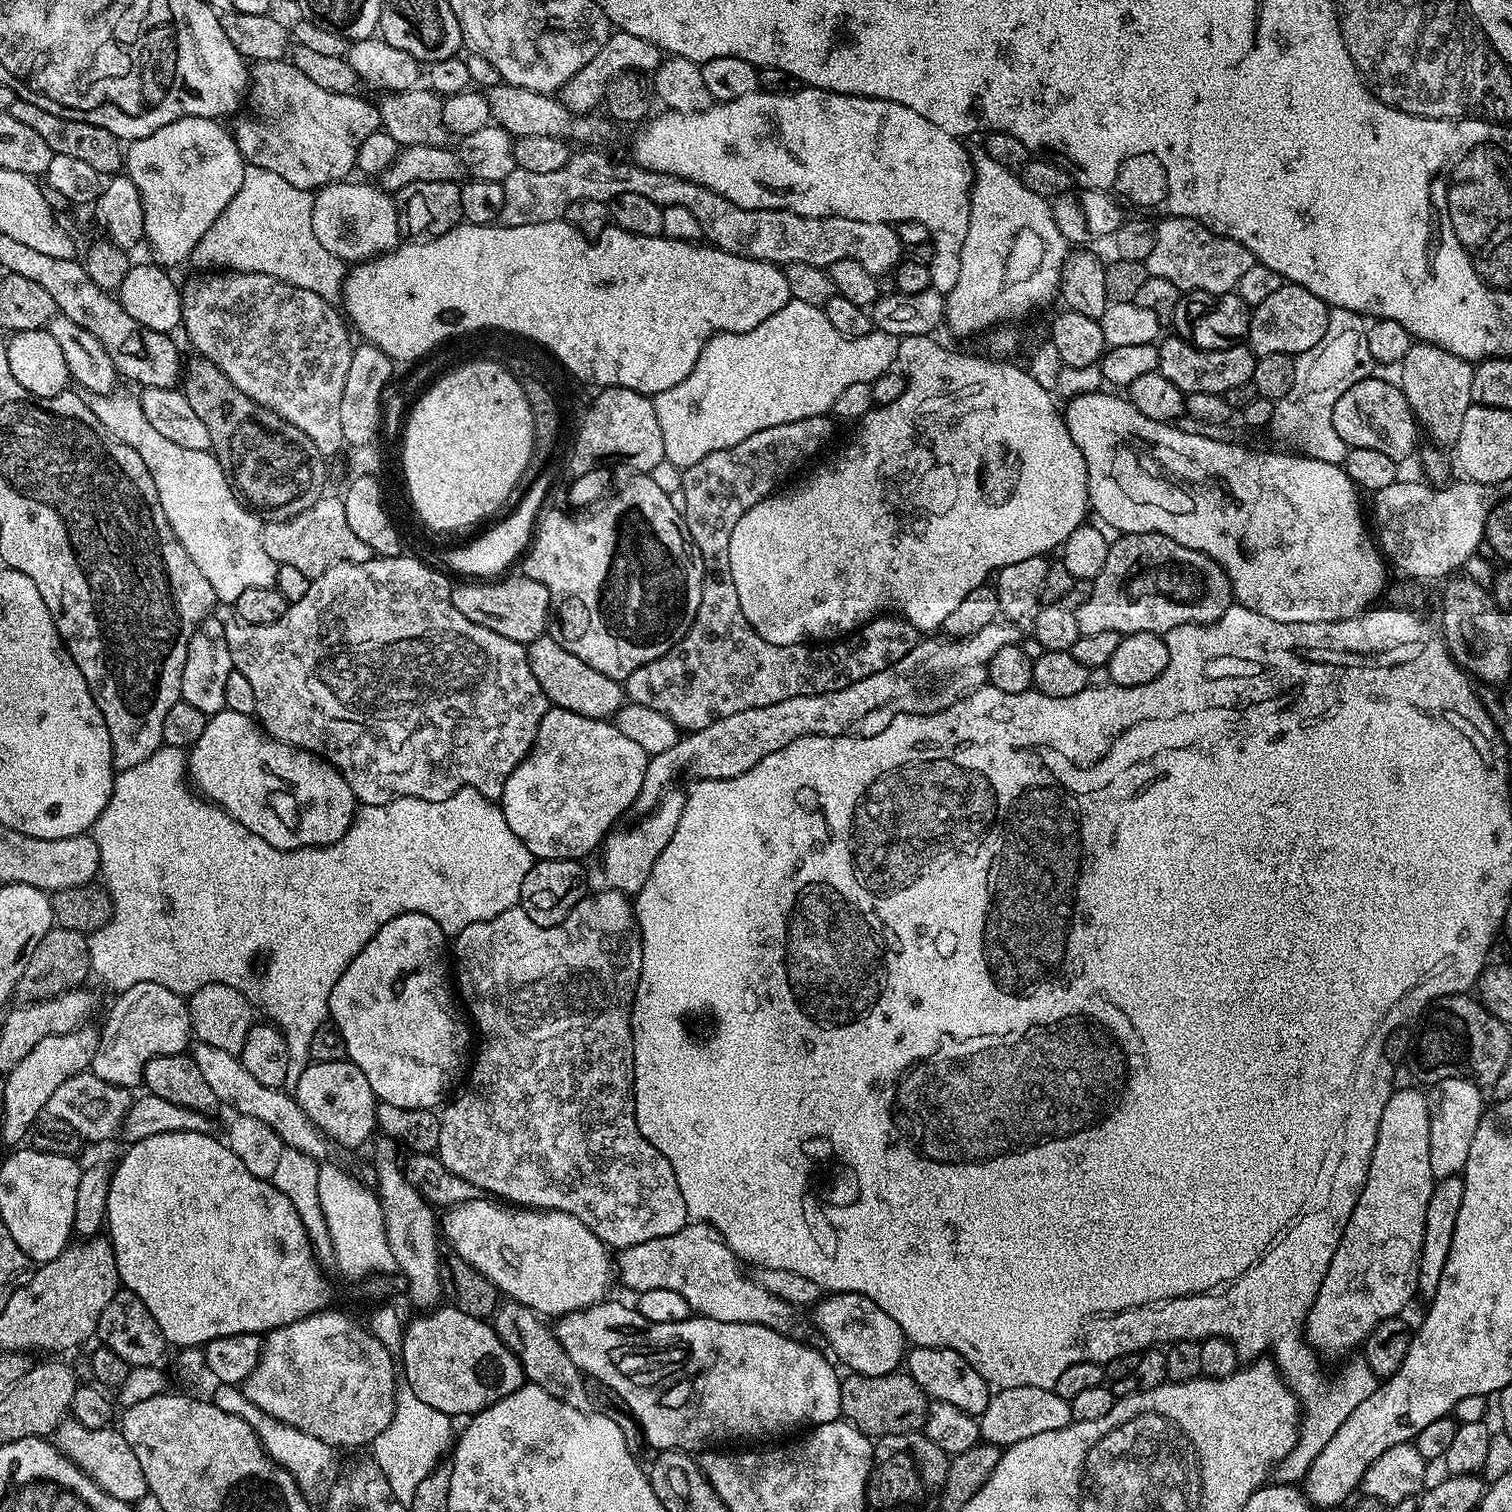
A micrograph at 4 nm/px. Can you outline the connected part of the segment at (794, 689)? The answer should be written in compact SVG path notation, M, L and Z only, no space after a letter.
M825 414L802 418L798 422L782 422L782 426L766 426L766 430L750 434L750 438L742 438L738 446L714 450L714 454L706 454L702 462L694 462L694 466L683 469L681 476L684 477L680 480L680 488L684 491L682 511L686 530L690 530L690 538L694 546L698 546L698 554L702 554L702 602L698 602L698 614L694 614L694 622L682 639L666 650L662 658L654 658L654 662L638 666L638 670L628 676L626 696L631 703L665 712L670 722L674 722L685 733L697 732L710 726L710 722L730 718L730 714L738 714L742 710L774 706L774 702L786 702L786 698L837 692L854 682L870 678L870 674L886 670L886 666L894 666L898 658L906 658L906 654L910 654L910 650L920 643L922 636L915 626L903 616L895 614L877 615L869 619L867 624L861 624L847 638L823 646L813 646L808 642L771 644L763 640L753 624L746 622L744 604L738 602L740 591L734 586L738 577L730 571L730 538L734 534L734 526L738 526L746 510L768 499L785 483L783 480L791 472L798 471L807 460L814 459L831 442L832 424L833 417Z

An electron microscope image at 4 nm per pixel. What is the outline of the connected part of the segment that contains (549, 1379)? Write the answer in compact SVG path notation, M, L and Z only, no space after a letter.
M505 1299L494 1313L494 1327L498 1338L518 1358L525 1381L542 1386L546 1394L574 1406L574 1410L592 1412L594 1400L590 1392L584 1389L584 1373L578 1366L574 1366L574 1362L570 1362L570 1354L562 1350L562 1342L558 1342L555 1331L543 1323L547 1324L537 1313L517 1300Z

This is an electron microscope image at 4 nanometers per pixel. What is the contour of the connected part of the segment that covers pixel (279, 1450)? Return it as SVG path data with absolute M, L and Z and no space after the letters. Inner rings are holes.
M217 1383L215 1387L216 1389L210 1393L212 1404L218 1406L218 1410L226 1410L226 1414L234 1414L234 1418L242 1418L242 1422L249 1424L256 1437L262 1442L264 1449L268 1451L268 1456L281 1464L296 1479L305 1496L315 1497L315 1492L323 1493L329 1487L330 1481L337 1471L337 1453L332 1445L326 1444L310 1434L302 1434L300 1428L278 1422L278 1418L270 1418L270 1414L266 1414L266 1410L258 1410L258 1406L254 1406L254 1402L250 1402L250 1398L246 1398L243 1387L222 1383Z

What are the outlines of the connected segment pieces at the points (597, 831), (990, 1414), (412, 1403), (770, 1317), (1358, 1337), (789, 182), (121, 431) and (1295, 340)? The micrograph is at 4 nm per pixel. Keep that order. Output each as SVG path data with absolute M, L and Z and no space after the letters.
M549 707L548 712L542 718L542 722L538 726L538 734L534 738L532 748L528 752L528 757L517 766L514 770L514 774L510 774L510 778L506 778L504 792L500 795L498 801L506 818L506 826L510 826L510 830L514 830L514 834L518 834L518 838L522 838L526 850L530 850L530 854L536 860L583 861L585 859L584 856L590 855L595 848L597 851L597 849L603 845L608 833L617 827L616 819L618 819L627 808L631 809L633 805L635 805L636 799L638 798L638 790L642 790L642 778L646 778L648 758L648 752L642 750L642 746L638 746L638 742L626 738L626 734L622 734L622 730L618 730L615 723L609 722L608 720L582 718L582 714L574 714L565 708Z
M1038 1386L999 1389L978 1419L981 1441L1001 1446L1017 1444L1026 1438L1034 1438L1034 1434L1046 1434L1049 1430L1062 1430L1067 1424L1073 1423L1071 1403L1053 1389Z
M397 1387L394 1418L390 1418L386 1430L382 1430L382 1434L372 1440L370 1456L382 1474L386 1474L386 1482L390 1482L390 1490L394 1490L394 1498L398 1498L398 1502L411 1505L414 1490L418 1490L422 1478L426 1478L426 1474L434 1471L437 1464L445 1459L454 1444L452 1424L453 1417L442 1414L442 1410L434 1410L434 1406L422 1402L422 1398L415 1396L408 1387Z
M689 1222L682 1230L674 1234L666 1234L666 1238L650 1238L650 1242L638 1242L629 1248L619 1249L614 1256L614 1272L632 1294L639 1294L646 1290L678 1290L686 1302L690 1302L693 1313L697 1316L709 1316L719 1322L760 1323L771 1330L781 1332L782 1335L804 1338L808 1328L804 1325L801 1313L793 1306L782 1302L782 1298L774 1298L762 1286L758 1286L751 1275L744 1276L745 1269L741 1261L730 1250L724 1241L724 1234L719 1232L713 1224Z
M1412 1088L1393 1091L1390 1102L1386 1102L1386 1110L1382 1110L1382 1122L1378 1126L1374 1154L1370 1158L1368 1180L1354 1206L1354 1214L1350 1214L1350 1222L1346 1222L1338 1250L1334 1250L1330 1270L1326 1270L1326 1278L1322 1278L1322 1286L1308 1311L1304 1334L1313 1348L1325 1348L1334 1356L1340 1356L1351 1348L1359 1349L1378 1322L1391 1316L1400 1316L1412 1296L1414 1300L1417 1295L1416 1267L1420 1261L1422 1234L1426 1230L1426 1206L1430 1203L1434 1183L1430 1170L1431 1121L1430 1100Z
M807 86L801 87L797 92L787 92L781 96L774 96L771 94L746 94L746 98L734 98L730 100L721 100L713 102L705 112L673 112L671 110L661 111L660 120L649 119L647 122L641 123L635 129L636 145L632 148L631 159L643 168L650 170L658 170L666 174L674 174L678 178L686 178L690 182L698 182L702 186L706 186L710 190L714 190L714 194L722 194L722 198L726 198L730 202L734 202L734 206L742 206L746 210L778 210L785 208L787 212L794 214L802 214L810 218L818 218L819 216L841 216L842 218L854 218L858 222L882 222L883 224L891 224L893 226L913 220L914 222L922 222L922 226L926 226L926 230L934 237L935 243L942 246L942 252L948 256L955 257L958 250L964 241L964 230L970 224L970 198L972 197L972 157L969 149L964 149L959 139L954 136L946 134L946 130L941 130L940 127L934 126L932 120L922 118L922 114L914 114L914 110L910 110L906 106L902 106L898 102L890 102L889 100L872 100L868 96L837 96L822 91L821 88L809 88Z
M120 390L113 391L111 394L103 396L97 392L84 392L83 398L94 410L94 415L130 450L138 450L138 458L146 462L146 470L154 478L154 486L158 490L158 502L162 502L162 514L166 514L166 522L170 522L170 530L182 542L182 550L190 554L194 561L194 566L202 570L206 582L210 582L210 590L214 590L217 601L221 605L235 605L236 599L244 593L245 590L251 590L257 586L276 587L276 570L278 565L270 554L266 554L266 546L262 546L262 534L260 533L262 524L255 511L249 510L242 503L241 497L234 491L230 483L230 477L224 471L212 455L211 451L186 450L186 446L174 446L170 438L162 438L150 422L142 414L142 406L135 395L123 396Z
M1301 284L1282 285L1270 298L1265 298L1261 304L1252 308L1250 330L1246 337L1247 347L1256 353L1257 357L1268 354L1286 354L1297 357L1300 353L1310 350L1310 346L1318 346L1326 334L1329 306L1322 302L1310 290Z

